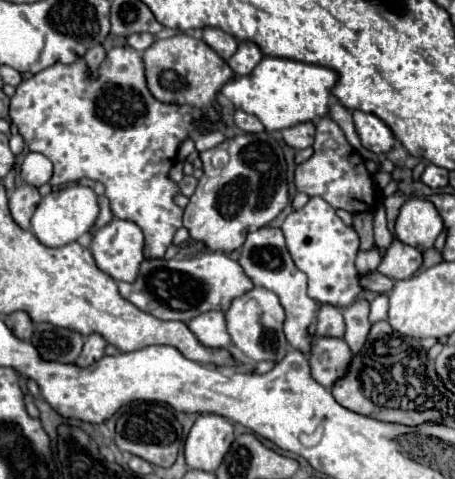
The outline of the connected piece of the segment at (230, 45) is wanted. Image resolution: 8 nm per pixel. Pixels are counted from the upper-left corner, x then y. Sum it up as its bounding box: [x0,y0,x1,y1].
[202,27,238,61]

